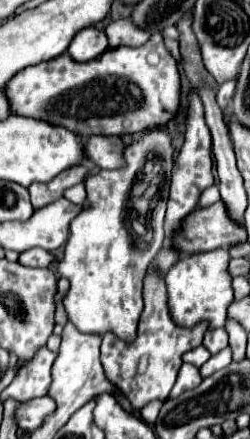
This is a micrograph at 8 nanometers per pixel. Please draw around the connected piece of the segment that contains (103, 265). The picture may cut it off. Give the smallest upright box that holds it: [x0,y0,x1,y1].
[57,127,175,339]

